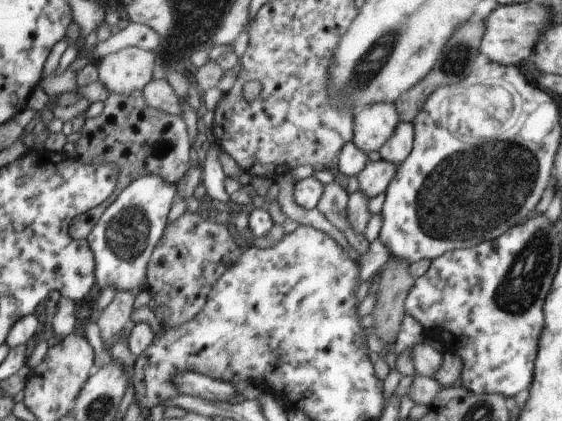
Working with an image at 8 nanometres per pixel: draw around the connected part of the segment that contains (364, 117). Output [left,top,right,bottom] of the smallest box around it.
[354,103,400,153]

